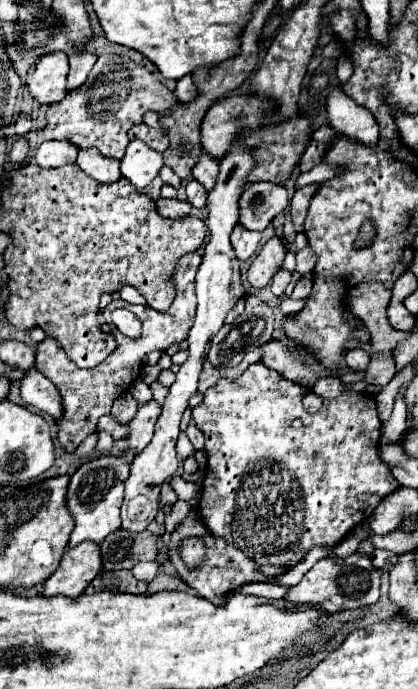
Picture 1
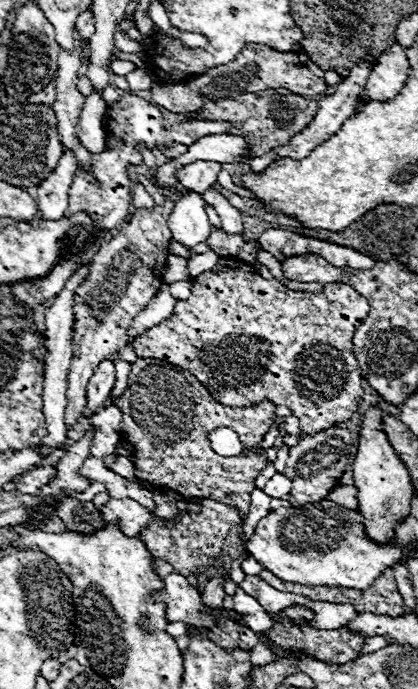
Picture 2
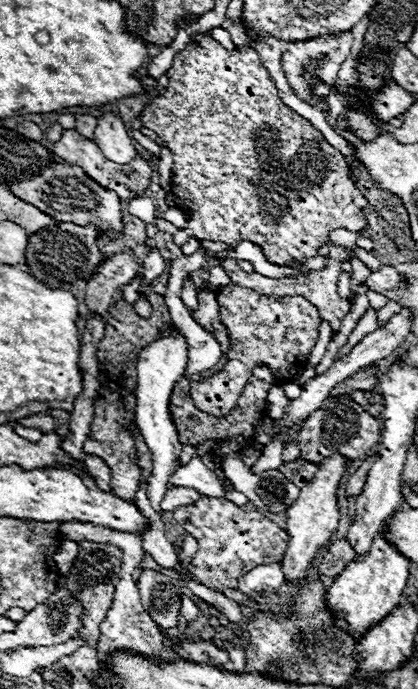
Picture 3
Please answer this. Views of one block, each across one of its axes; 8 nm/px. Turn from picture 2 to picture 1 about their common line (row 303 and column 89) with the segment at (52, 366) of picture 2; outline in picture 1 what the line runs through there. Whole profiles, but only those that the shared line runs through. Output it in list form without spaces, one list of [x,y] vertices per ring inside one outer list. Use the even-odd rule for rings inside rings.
[[[82,52],[82,54],[72,54],[70,56],[70,72],[68,72],[68,80],[66,80],[66,88],[68,90],[76,90],[78,86],[82,86],[82,82],[86,82],[92,66],[96,62],[94,54]]]

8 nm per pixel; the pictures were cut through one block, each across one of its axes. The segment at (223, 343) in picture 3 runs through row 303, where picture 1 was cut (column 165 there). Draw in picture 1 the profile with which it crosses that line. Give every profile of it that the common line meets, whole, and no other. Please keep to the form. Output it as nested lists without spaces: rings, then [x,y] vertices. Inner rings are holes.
[[[158,198],[156,208],[158,208],[158,214],[164,218],[184,218],[190,214],[192,204],[188,200],[178,200],[178,198],[172,198],[172,200]]]

